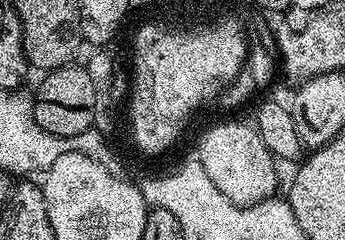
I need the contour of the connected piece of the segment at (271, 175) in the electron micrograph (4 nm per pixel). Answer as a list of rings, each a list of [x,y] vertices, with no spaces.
[[[216,123],[204,135],[200,143],[198,161],[202,169],[222,189],[222,193],[239,207],[248,207],[252,203],[261,203],[263,199],[272,199],[276,191],[277,160],[266,149],[262,137],[255,126],[248,123]]]

